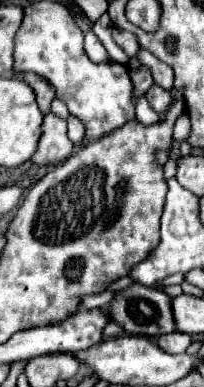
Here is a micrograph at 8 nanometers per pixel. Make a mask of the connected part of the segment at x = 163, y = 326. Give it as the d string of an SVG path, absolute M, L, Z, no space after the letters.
M133 284L131 288L117 292L115 300L107 306L113 322L121 324L123 330L127 334L135 334L135 336L161 336L167 332L175 332L175 320L171 320L171 296L167 296L165 292L157 290L157 288L147 288L143 284Z

